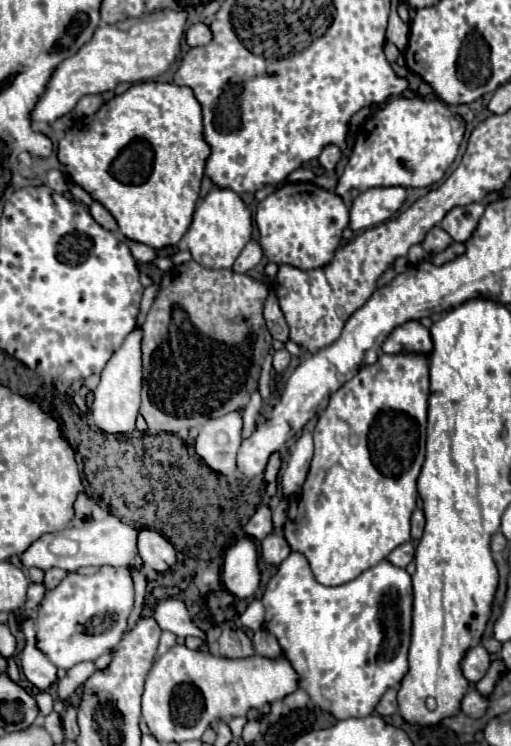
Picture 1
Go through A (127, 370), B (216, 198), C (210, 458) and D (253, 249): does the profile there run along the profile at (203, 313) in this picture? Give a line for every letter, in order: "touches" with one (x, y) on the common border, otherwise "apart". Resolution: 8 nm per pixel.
A: touches (142, 370)
B: touches (209, 268)
C: touches (221, 416)
D: touches (237, 271)

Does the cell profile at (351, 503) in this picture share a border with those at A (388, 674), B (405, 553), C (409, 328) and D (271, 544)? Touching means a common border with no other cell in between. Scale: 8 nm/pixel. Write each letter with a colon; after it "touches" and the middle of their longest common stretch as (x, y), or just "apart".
A: touches (332, 586)
B: touches (397, 546)
C: touches (404, 353)
D: touches (287, 542)

